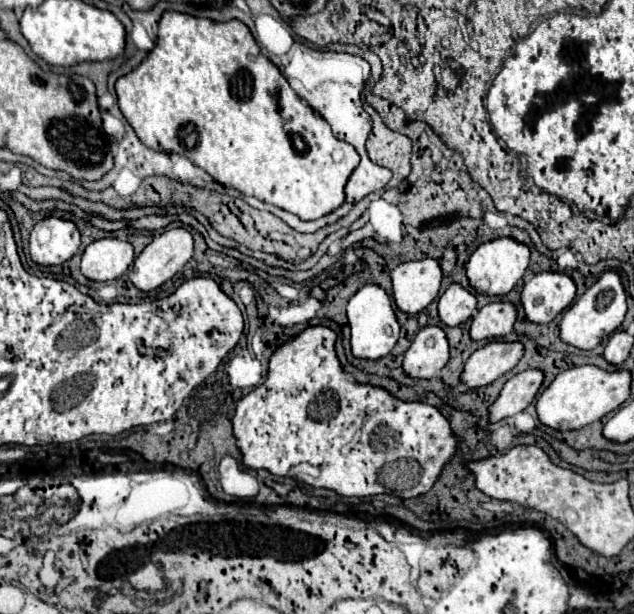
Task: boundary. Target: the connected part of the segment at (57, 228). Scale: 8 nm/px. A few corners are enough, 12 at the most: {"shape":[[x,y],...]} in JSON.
{"shape":[[46,217],[30,233],[30,259],[60,265],[80,249],[72,221]]}

